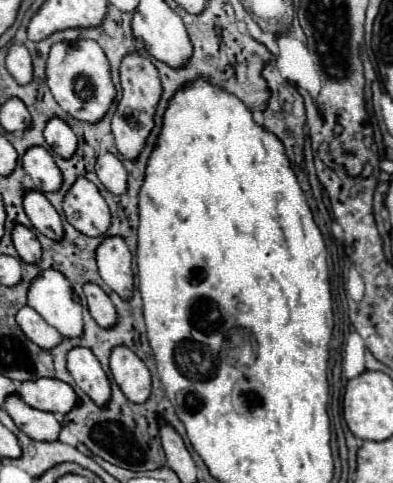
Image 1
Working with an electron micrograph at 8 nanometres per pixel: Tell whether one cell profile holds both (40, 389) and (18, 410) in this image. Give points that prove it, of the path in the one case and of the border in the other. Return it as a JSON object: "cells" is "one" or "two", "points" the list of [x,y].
{"cells":"two","points":[[18,393],[18,395],[21,397],[21,400],[23,400],[23,402],[26,402],[29,406],[35,408],[35,410],[56,413],[59,417]]}

